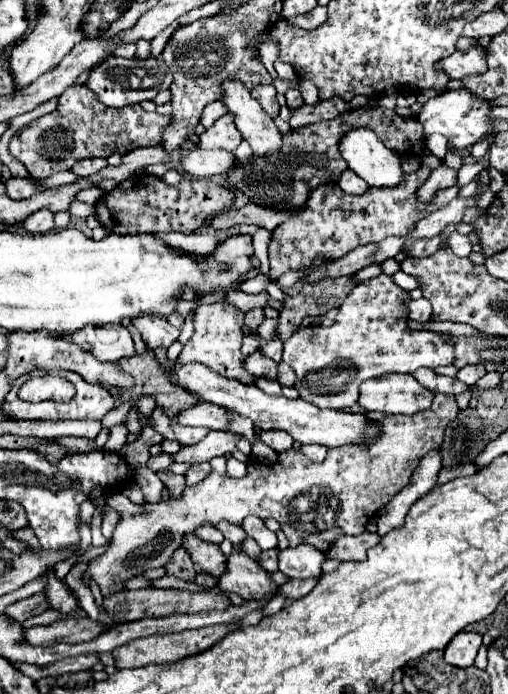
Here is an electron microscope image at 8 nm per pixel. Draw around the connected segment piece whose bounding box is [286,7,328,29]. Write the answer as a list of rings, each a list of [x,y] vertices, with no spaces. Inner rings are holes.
[[[316,7],[310,13],[304,15],[296,15],[292,19],[286,19],[292,27],[300,27],[300,29],[316,29],[318,25],[322,25],[326,21],[326,7]]]

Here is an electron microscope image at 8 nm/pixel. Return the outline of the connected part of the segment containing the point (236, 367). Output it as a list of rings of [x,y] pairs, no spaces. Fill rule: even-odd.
[[[226,301],[224,303],[216,303],[216,305],[206,305],[202,303],[196,311],[196,319],[194,319],[194,335],[192,339],[184,345],[182,353],[180,353],[180,361],[182,363],[188,363],[188,361],[200,361],[204,363],[206,367],[218,371],[220,375],[226,375],[226,377],[232,377],[232,379],[238,379],[242,383],[254,383],[254,375],[246,373],[246,369],[242,367],[242,353],[240,353],[240,341],[242,341],[242,333],[240,333],[240,327],[244,323],[244,313],[234,309],[232,305],[228,305]]]

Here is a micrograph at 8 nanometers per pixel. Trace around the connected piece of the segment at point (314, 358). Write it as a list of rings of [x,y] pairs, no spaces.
[[[378,275],[350,291],[332,327],[298,329],[286,339],[282,361],[294,369],[294,387],[300,397],[322,409],[344,409],[358,401],[358,385],[370,377],[450,365],[454,345],[446,343],[440,333],[410,329],[406,325],[408,303],[408,291],[394,285],[388,275]]]

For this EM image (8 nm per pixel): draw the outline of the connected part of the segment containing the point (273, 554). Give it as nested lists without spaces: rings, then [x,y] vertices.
[[[270,549],[270,551],[262,551],[258,557],[258,563],[268,571],[274,573],[278,571],[278,549]]]

